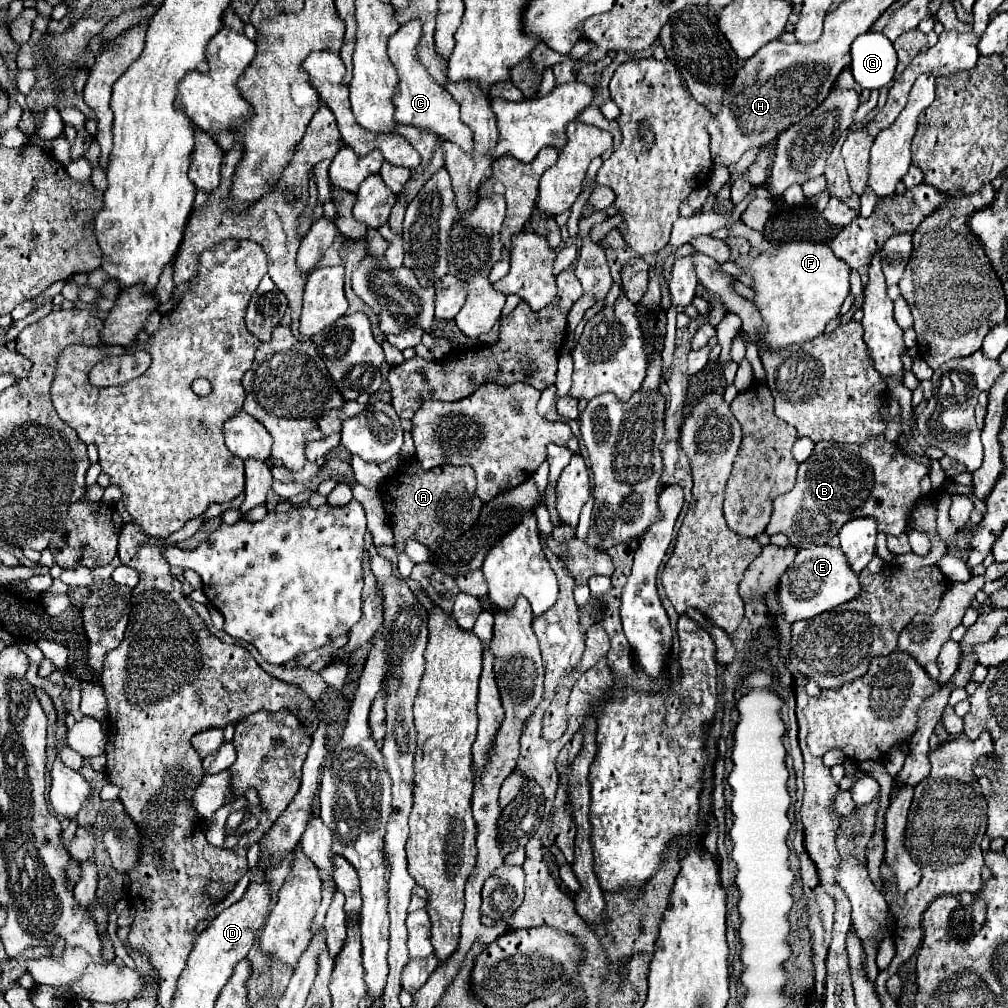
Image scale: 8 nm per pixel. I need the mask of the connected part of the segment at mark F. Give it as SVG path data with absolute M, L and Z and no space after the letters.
M786 243L774 253L762 253L758 257L742 255L738 265L746 267L756 291L754 305L764 317L766 327L762 339L742 333L744 341L752 341L758 347L764 343L768 349L784 349L792 343L804 343L824 333L824 327L838 317L840 305L850 293L850 267L838 259L828 245L822 243Z

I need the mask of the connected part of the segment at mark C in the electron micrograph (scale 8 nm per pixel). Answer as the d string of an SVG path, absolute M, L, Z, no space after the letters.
M412 19L408 23L404 23L396 35L390 37L388 41L388 55L392 59L392 63L398 69L398 91L394 93L392 101L396 107L394 119L402 125L414 125L420 129L428 129L432 133L436 133L438 137L452 141L456 145L460 145L466 153L472 153L472 129L468 129L468 125L462 123L460 119L460 105L458 101L442 87L434 81L434 77L426 71L426 67L420 63L416 49L422 37L422 23L420 19Z

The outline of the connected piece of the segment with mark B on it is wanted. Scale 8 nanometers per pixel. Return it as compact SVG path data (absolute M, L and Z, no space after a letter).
M884 435L864 445L834 441L816 443L814 453L800 463L796 485L774 499L774 511L766 533L784 533L790 545L802 549L810 545L828 545L850 519L876 517L878 531L898 537L908 529L910 511L922 495L920 481L928 471L924 463L904 455L900 447L886 441Z

